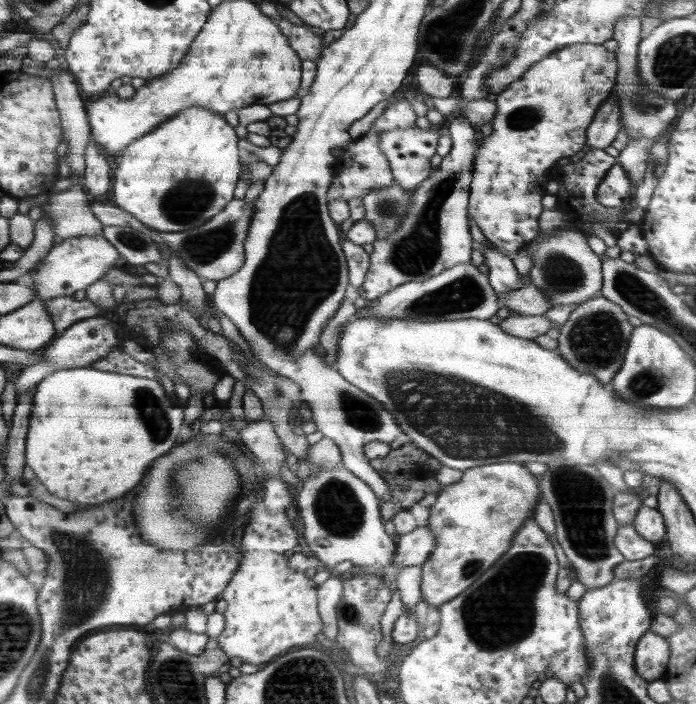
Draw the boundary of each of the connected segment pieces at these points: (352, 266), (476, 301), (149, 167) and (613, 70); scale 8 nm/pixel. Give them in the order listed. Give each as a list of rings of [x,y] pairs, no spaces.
[[[349,216],[346,220],[343,220],[338,224],[340,238],[342,242],[342,250],[347,260],[347,267],[350,270],[350,286],[354,288],[360,287],[364,277],[366,277],[366,271],[369,267],[369,254],[367,254],[362,245],[353,243],[348,239],[347,232],[355,221]]]
[[[458,263],[436,276],[423,281],[410,281],[397,286],[384,296],[380,296],[372,303],[362,308],[358,317],[366,315],[380,315],[386,319],[400,317],[400,319],[415,319],[419,321],[448,321],[475,318],[484,320],[494,316],[500,310],[496,291],[488,284],[488,276],[482,274],[474,264]]]
[[[194,105],[134,139],[118,156],[115,165],[116,206],[132,214],[142,224],[156,227],[161,232],[192,230],[218,215],[224,204],[234,198],[234,188],[240,178],[238,136],[224,120],[224,114]]]
[[[570,44],[568,47],[558,48],[559,50],[549,55],[542,62],[537,63],[534,67],[529,68],[528,72],[524,74],[520,80],[512,82],[506,87],[504,92],[501,92],[496,97],[496,113],[492,119],[493,131],[486,138],[480,139],[480,146],[478,146],[478,154],[474,160],[474,171],[472,171],[471,180],[471,205],[470,214],[472,220],[476,222],[482,234],[496,247],[501,248],[506,254],[511,254],[526,247],[532,240],[539,236],[538,216],[542,214],[542,198],[546,194],[546,188],[528,188],[528,176],[536,176],[536,178],[544,178],[546,170],[552,168],[560,158],[569,156],[574,159],[574,154],[578,154],[578,150],[582,150],[582,146],[586,144],[586,130],[591,126],[592,120],[595,120],[596,112],[602,107],[604,100],[608,99],[616,82],[616,75],[618,71],[618,64],[614,52],[608,52],[606,47],[600,44]]]

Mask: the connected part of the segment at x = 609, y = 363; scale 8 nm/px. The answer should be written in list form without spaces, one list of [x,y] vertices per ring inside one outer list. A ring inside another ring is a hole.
[[[604,296],[590,298],[570,312],[567,321],[560,328],[557,350],[572,367],[580,372],[592,372],[605,385],[615,378],[615,374],[623,366],[622,360],[627,356],[632,331],[628,316],[619,304],[606,300]]]

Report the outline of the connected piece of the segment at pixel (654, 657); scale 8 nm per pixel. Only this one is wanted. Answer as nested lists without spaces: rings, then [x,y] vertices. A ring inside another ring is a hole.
[[[648,629],[635,650],[635,668],[639,676],[651,683],[665,677],[670,658],[670,643],[665,636]]]

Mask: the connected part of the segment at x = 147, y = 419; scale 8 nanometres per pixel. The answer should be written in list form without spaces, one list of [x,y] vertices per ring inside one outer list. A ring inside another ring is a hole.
[[[74,368],[52,374],[38,385],[34,402],[36,406],[28,436],[28,464],[36,470],[38,478],[50,492],[80,504],[102,504],[116,500],[134,488],[144,478],[142,474],[146,474],[146,470],[154,464],[154,458],[160,458],[172,450],[185,416],[182,408],[176,406],[176,396],[166,398],[160,382],[96,368]]]

